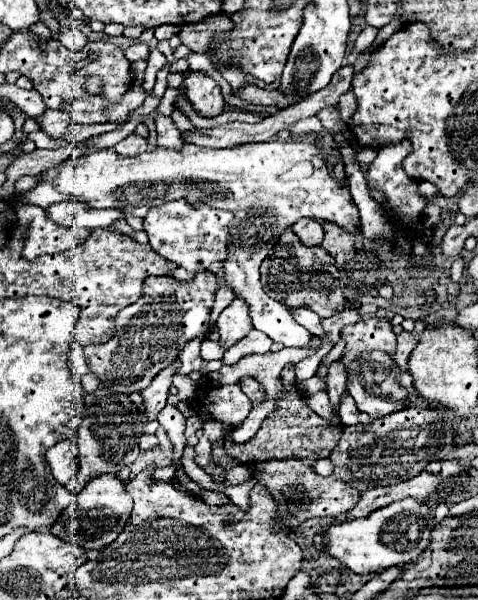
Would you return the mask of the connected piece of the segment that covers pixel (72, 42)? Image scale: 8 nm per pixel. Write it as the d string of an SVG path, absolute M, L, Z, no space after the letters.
M61 26L61 30L59 30L59 40L69 48L69 50L81 50L81 48L85 48L85 44L87 44L87 38L79 32L79 30L75 30L75 28L67 28L67 26Z

